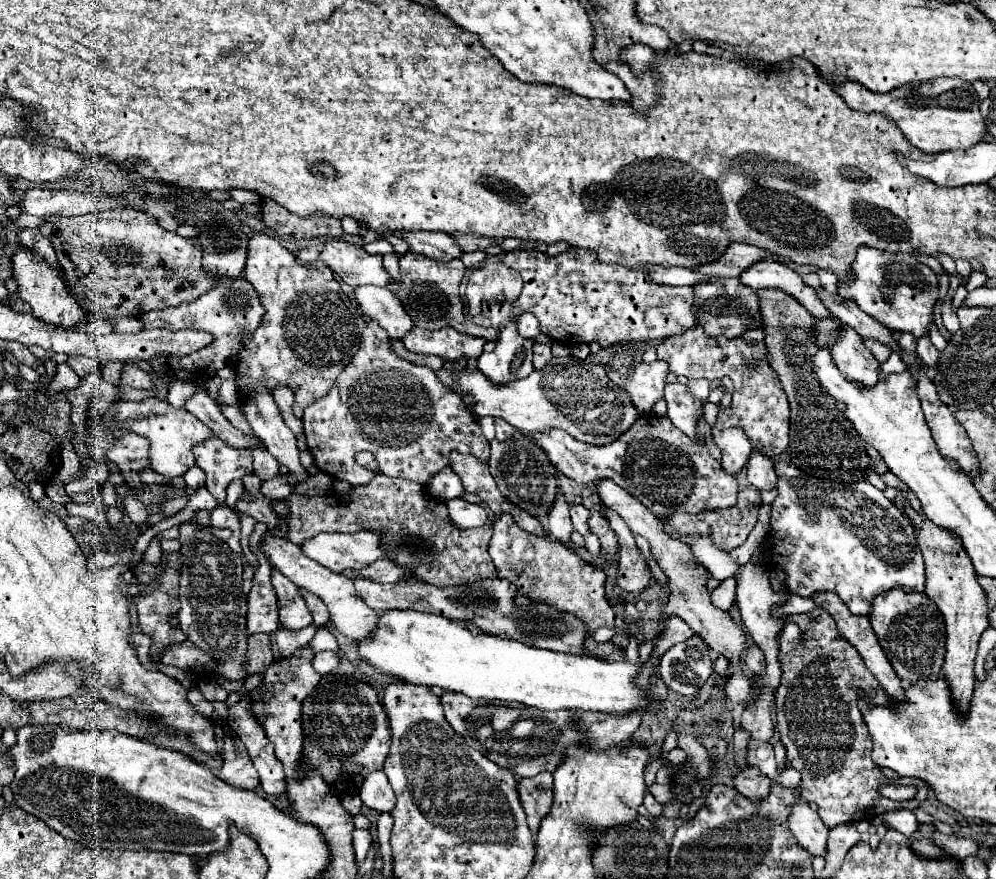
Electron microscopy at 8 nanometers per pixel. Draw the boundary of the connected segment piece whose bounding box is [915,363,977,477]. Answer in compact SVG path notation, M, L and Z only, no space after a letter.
M919 363L915 391L917 391L917 397L923 405L927 425L929 425L933 437L935 437L935 443L937 443L939 451L947 459L957 461L959 467L967 475L973 477L977 473L977 455L971 447L971 441L965 435L963 427L955 421L949 407L939 401L939 395L935 391L933 381L929 381L929 377L925 375L925 365L923 363Z

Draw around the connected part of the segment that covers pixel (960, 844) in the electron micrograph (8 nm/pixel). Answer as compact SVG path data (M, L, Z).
M935 831L935 835L931 837L939 847L943 847L945 851L949 851L951 855L959 857L959 859L965 859L965 857L971 857L971 855L979 855L979 843L973 841L973 839L957 839L953 835L941 835Z

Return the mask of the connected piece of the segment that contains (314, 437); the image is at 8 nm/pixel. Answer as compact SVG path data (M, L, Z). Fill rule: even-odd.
M369 321L359 343L359 351L353 361L343 369L331 387L329 395L311 403L303 413L303 427L307 437L309 453L315 459L319 471L331 475L333 479L347 481L351 485L365 485L375 477L375 471L357 465L355 453L371 451L379 463L379 471L389 477L403 477L417 481L421 485L429 483L429 479L443 467L449 465L449 453L471 453L477 459L489 459L489 443L481 433L479 423L471 415L471 409L447 391L435 377L435 373L427 367L413 365L389 349L389 335L375 323Z

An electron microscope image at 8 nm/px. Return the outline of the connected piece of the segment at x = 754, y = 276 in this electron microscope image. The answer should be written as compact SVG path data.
M763 259L763 263L753 263L747 271L743 271L743 275L739 275L739 279L743 285L753 289L761 289L761 287L783 289L785 293L793 295L801 305L805 305L809 313L815 315L817 319L831 315L825 309L825 305L819 301L815 291L809 285L805 285L803 279L793 269L789 269L779 261Z

